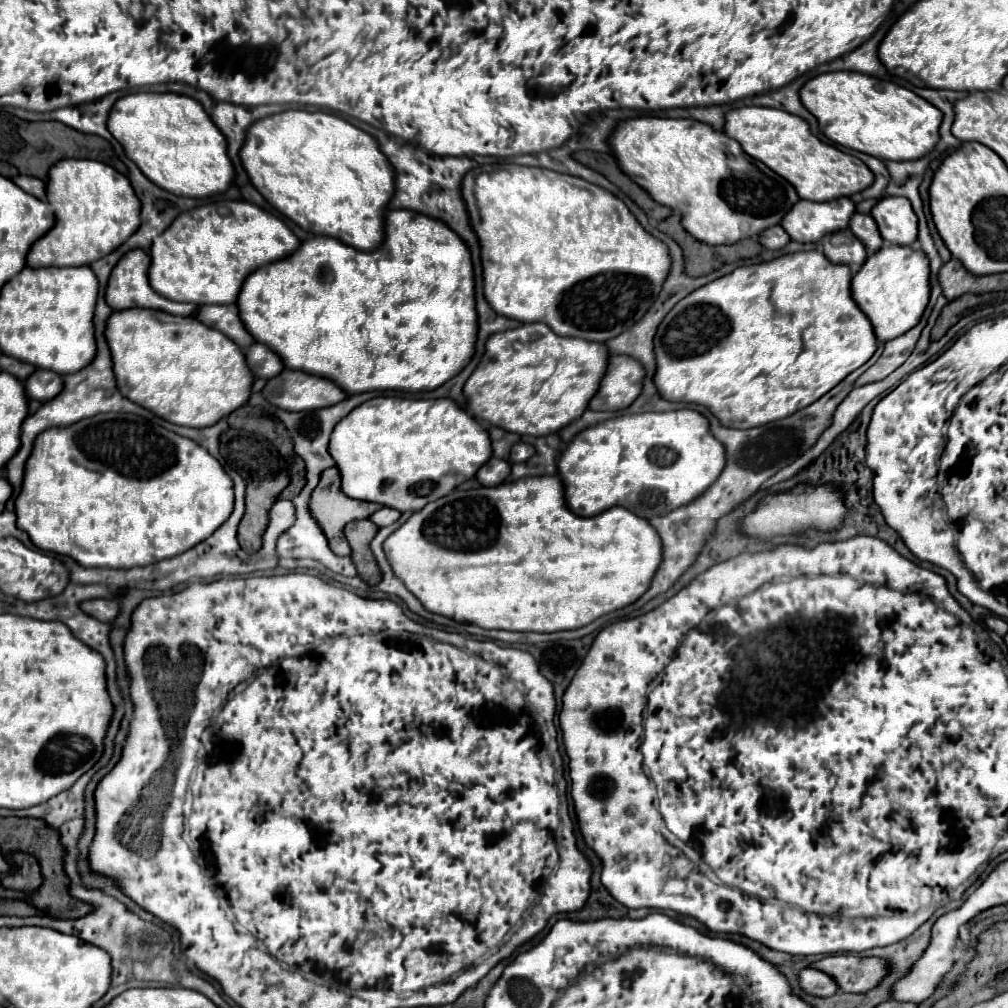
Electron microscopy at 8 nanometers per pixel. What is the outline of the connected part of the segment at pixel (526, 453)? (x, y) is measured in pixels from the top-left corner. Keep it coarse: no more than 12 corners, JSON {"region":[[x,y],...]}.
{"region":[[515,443],[509,461],[523,463],[535,453],[529,443]]}

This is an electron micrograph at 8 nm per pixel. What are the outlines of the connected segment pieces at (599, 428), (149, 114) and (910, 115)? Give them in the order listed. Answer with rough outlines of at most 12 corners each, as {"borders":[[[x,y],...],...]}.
{"borders":[[[693,409],[619,415],[557,461],[579,517],[701,495],[725,449]],[[131,93],[107,129],[157,187],[205,199],[235,177],[201,103]],[[821,73],[819,131],[881,161],[939,141],[943,113],[891,81]]]}

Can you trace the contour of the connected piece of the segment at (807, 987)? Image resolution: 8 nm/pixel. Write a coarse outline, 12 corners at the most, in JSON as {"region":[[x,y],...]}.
{"region":[[811,967],[799,971],[799,987],[815,997],[831,997],[837,985]]}

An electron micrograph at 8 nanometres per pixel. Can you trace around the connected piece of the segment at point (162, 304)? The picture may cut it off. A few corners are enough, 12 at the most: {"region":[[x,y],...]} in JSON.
{"region":[[133,249],[105,287],[111,309],[147,307],[195,315],[197,305],[169,301],[151,289],[151,257]]}

